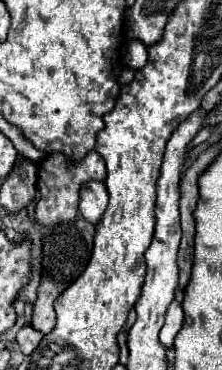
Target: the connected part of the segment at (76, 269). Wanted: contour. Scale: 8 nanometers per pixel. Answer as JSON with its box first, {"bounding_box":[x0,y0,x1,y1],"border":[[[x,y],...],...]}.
{"bounding_box":[30,217,94,333],"border":[[[82,217],[60,223],[52,227],[40,227],[38,239],[34,241],[36,247],[42,247],[42,281],[38,287],[38,299],[34,303],[34,313],[30,319],[30,327],[34,327],[40,333],[50,333],[56,325],[56,313],[54,313],[54,301],[56,297],[70,285],[82,271],[86,269],[86,263],[92,255],[92,239],[94,239],[94,225]]]}

